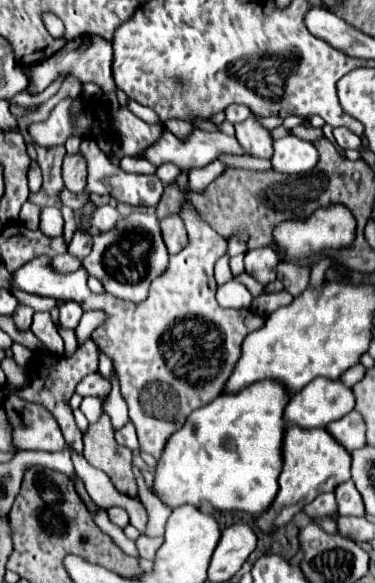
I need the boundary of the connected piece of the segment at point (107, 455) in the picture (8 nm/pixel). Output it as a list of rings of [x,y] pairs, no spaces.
[[[103,413],[97,423],[89,425],[89,431],[83,435],[83,443],[85,443],[85,449],[83,449],[85,459],[93,467],[105,471],[111,483],[117,487],[117,491],[129,497],[137,497],[131,451],[115,443],[113,425],[107,413]]]

